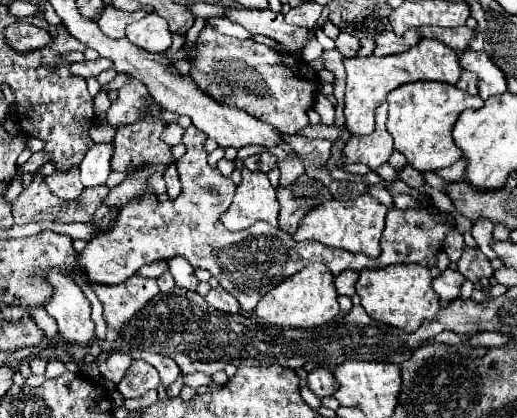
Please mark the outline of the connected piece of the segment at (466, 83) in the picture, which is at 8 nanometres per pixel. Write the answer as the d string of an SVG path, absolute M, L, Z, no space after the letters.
M463 72L461 78L459 78L459 82L457 82L455 86L457 86L457 88L463 88L463 90L469 92L469 94L477 94L477 78L475 78L475 74L471 74L471 72Z

